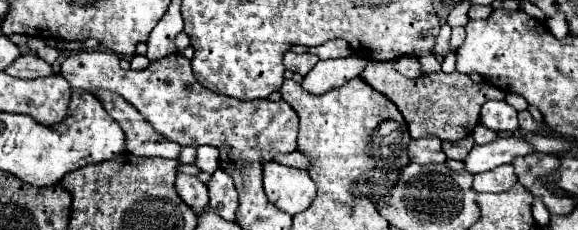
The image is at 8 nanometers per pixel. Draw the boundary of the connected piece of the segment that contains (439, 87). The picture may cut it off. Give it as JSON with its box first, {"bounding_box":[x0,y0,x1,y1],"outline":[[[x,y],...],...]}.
{"bounding_box":[362,61,504,141],"outline":[[[370,61],[362,71],[366,83],[370,83],[382,95],[388,95],[408,123],[408,131],[414,139],[434,135],[442,141],[458,141],[472,135],[474,127],[480,121],[480,107],[490,99],[504,99],[504,91],[492,87],[490,83],[476,85],[468,75],[462,73],[430,73],[416,79],[398,75],[390,63]]]}

